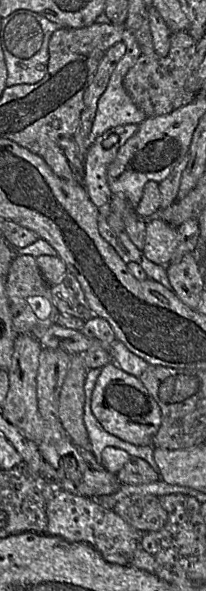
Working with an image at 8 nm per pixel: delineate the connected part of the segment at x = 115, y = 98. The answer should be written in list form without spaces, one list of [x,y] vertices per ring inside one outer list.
[[[124,26],[122,42],[126,51],[115,67],[108,85],[98,100],[97,110],[90,132],[90,146],[107,130],[116,126],[139,125],[147,116],[134,104],[123,86],[123,79],[135,65],[141,50],[134,35]]]

